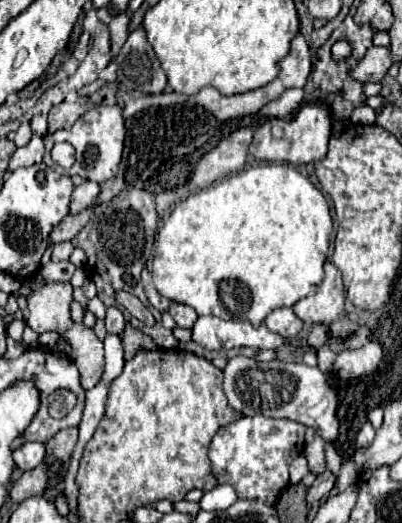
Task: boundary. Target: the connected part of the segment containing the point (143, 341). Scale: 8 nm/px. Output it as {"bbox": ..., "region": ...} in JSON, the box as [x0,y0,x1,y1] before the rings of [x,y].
{"bbox":[121,324,157,360],"region":[[[131,324],[125,326],[121,340],[125,348],[125,360],[131,360],[139,350],[157,350],[157,344],[149,336],[145,336],[141,330],[133,328]]]}

